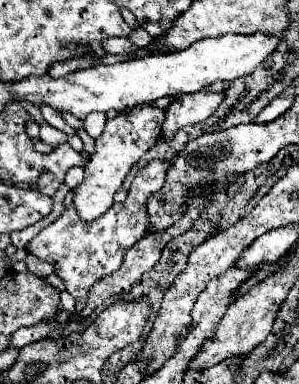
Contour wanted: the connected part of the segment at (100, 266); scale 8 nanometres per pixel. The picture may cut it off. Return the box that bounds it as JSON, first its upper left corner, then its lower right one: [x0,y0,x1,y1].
[28,160,172,312]

